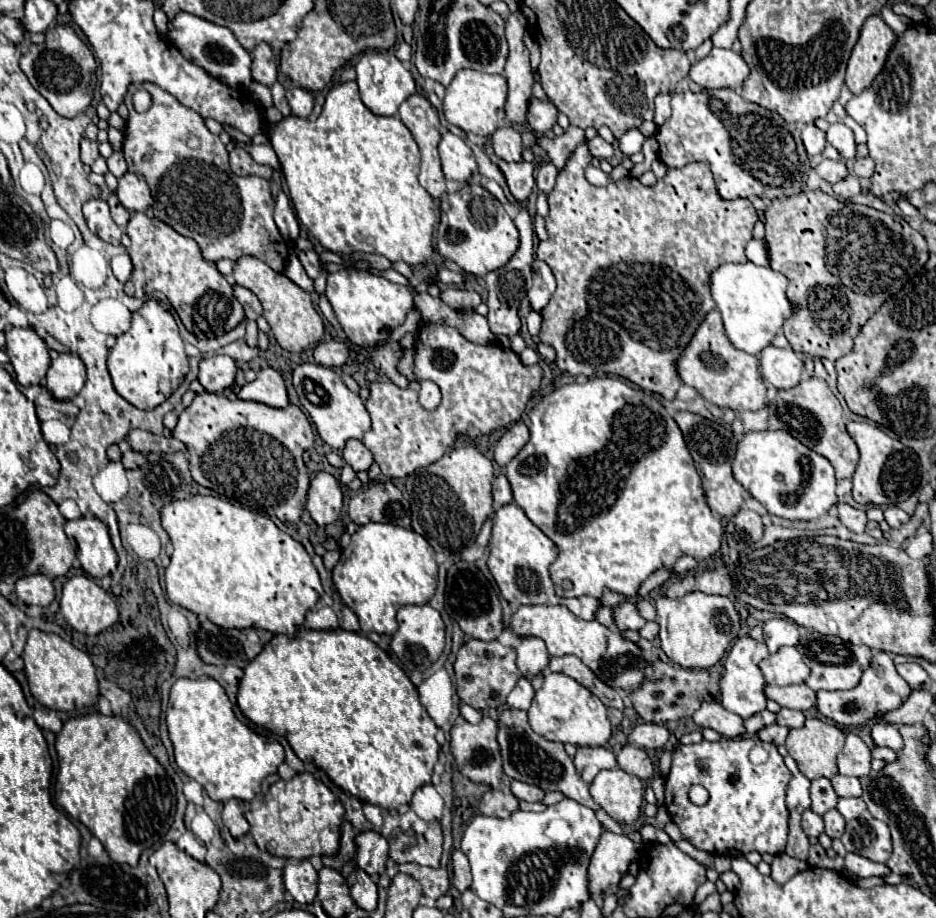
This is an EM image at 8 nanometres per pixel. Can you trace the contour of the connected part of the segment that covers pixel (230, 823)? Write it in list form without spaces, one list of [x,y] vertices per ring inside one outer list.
[[[239,799],[227,801],[221,817],[223,817],[223,823],[231,831],[233,837],[241,837],[241,835],[245,835],[249,831],[249,823],[243,817],[243,803]]]

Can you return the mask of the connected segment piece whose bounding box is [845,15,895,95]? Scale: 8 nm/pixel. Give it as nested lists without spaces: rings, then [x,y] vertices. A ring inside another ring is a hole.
[[[871,15],[865,19],[859,41],[855,43],[847,63],[845,85],[853,95],[859,95],[879,75],[893,43],[895,33],[879,15]]]

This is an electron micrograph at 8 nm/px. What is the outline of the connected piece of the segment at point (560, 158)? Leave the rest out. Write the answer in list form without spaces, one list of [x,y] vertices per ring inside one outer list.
[[[527,125],[527,131],[533,133],[533,137],[537,139],[537,143],[545,149],[545,153],[549,155],[549,159],[553,161],[553,164],[559,170],[565,166],[567,159],[571,159],[571,155],[575,153],[575,147],[585,139],[583,129],[573,127],[573,125],[571,125],[563,135],[556,136],[553,139],[547,137],[545,133],[537,133],[537,131],[533,131],[529,125]]]

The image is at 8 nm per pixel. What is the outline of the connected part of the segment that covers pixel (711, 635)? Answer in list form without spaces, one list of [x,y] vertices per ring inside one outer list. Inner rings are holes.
[[[701,591],[683,595],[679,599],[659,597],[655,601],[657,609],[657,625],[659,625],[659,639],[661,649],[665,655],[685,667],[685,669],[709,669],[715,663],[721,661],[729,645],[739,635],[739,613],[733,607],[733,601],[729,597],[721,595],[705,595]]]

